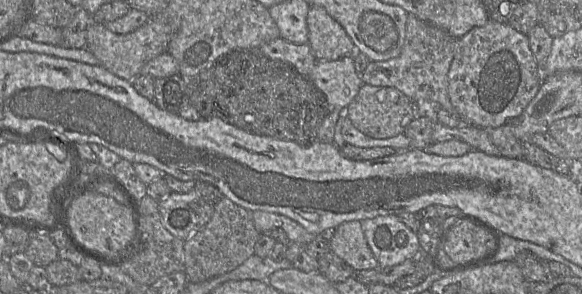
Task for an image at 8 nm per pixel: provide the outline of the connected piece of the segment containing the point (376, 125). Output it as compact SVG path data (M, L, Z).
M365 84L344 111L346 118L357 130L373 139L396 137L404 133L411 121L417 117L414 103L398 89Z

